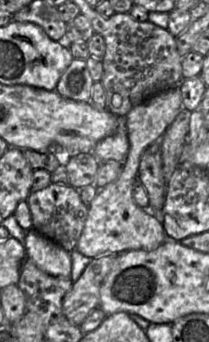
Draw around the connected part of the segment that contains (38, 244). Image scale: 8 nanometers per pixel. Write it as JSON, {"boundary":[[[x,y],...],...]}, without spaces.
{"boundary":[[[30,229],[26,232],[26,257],[43,272],[59,277],[71,276],[71,253],[59,244]]]}

